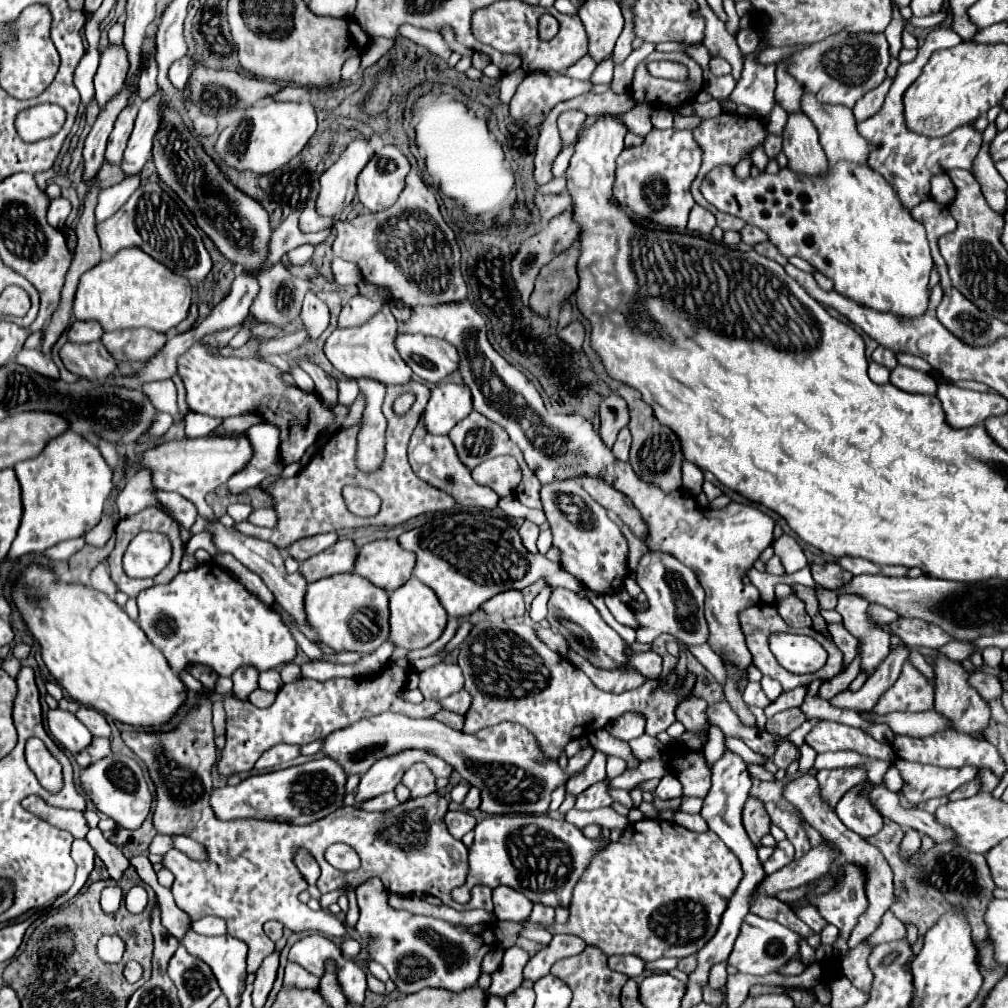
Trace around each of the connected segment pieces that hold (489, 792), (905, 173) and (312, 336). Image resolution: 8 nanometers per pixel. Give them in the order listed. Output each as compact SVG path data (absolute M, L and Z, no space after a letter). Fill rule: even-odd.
M379 713L361 719L345 729L333 731L325 737L323 753L339 761L347 775L365 773L377 759L389 757L403 749L427 749L445 759L469 785L481 791L479 809L485 813L517 813L517 815L545 815L551 803L551 793L567 783L575 773L583 771L593 757L593 749L587 747L569 757L567 767L561 769L557 761L547 759L535 741L535 737L519 723L501 721L475 735L451 729L435 719L411 719L401 713Z
M939 27L939 29L929 31L923 47L919 49L917 59L907 63L907 65L899 65L897 77L895 77L895 81L893 81L887 97L885 97L881 111L869 119L857 123L859 135L867 143L873 143L873 149L869 153L867 163L875 171L879 171L883 177L887 177L889 183L895 185L897 195L907 209L913 209L915 205L919 205L923 199L929 197L929 187L931 187L929 181L933 175L945 173L949 169L963 167L963 165L969 165L969 171L971 171L971 163L973 163L973 159L975 159L975 155L983 143L981 133L975 131L973 127L963 127L963 131L953 131L951 135L947 135L947 139L927 139L923 135L915 135L915 133L907 131L907 127L903 123L903 89L907 89L907 85L921 75L921 69L929 61L933 51L949 49L949 47L955 47L959 43L961 43L959 35L955 35L955 31L951 31L951 29Z
M309 291L305 295L299 317L301 317L303 325L305 325L309 341L315 341L329 325L329 309L327 309L327 305L323 301L319 301L319 297L313 291Z

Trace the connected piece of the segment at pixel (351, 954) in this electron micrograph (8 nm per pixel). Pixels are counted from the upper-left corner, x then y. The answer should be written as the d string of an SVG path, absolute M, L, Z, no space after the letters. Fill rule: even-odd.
M346 939L341 945L343 955L348 959L353 959L361 951L361 944L354 939Z

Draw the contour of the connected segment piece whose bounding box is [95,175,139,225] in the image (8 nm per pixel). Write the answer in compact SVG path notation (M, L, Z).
M127 177L123 179L121 183L109 187L109 189L103 189L99 193L99 203L95 207L95 225L103 223L105 219L113 217L115 211L119 211L119 207L131 197L131 193L139 187L139 177Z

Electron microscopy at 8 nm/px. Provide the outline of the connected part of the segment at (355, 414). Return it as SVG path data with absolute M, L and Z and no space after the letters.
M357 399L355 405L349 409L349 415L343 419L343 423L339 425L339 431L341 429L349 429L353 425L357 425L361 421L361 413L363 413L363 399Z

